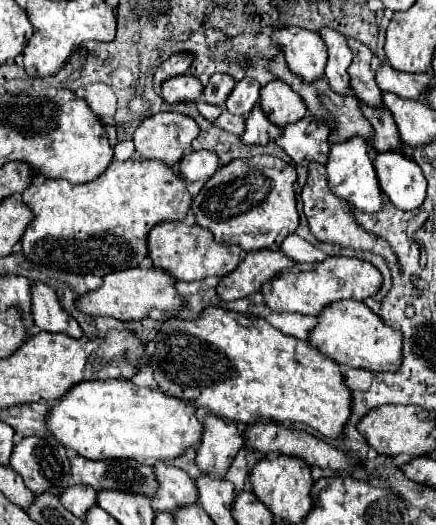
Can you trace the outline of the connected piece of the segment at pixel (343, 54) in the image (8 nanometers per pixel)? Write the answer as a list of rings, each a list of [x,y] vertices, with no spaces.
[[[324,28],[320,34],[328,46],[328,66],[324,74],[330,88],[338,94],[354,94],[348,74],[348,66],[352,64],[352,50],[346,44],[346,38],[330,28]]]

